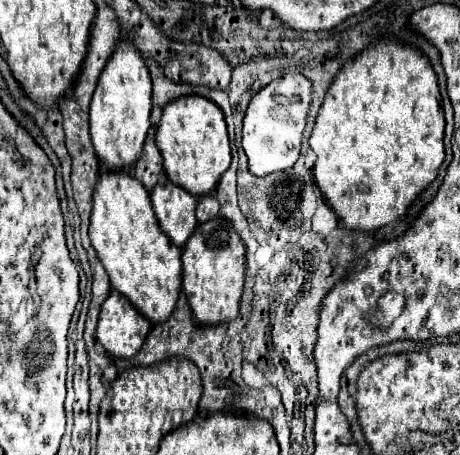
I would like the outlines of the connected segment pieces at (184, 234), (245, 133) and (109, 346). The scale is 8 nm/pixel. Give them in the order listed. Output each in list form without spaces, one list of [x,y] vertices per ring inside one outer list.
[[[162,174],[158,184],[150,190],[150,200],[164,234],[176,246],[184,246],[198,224],[194,214],[196,198]]]
[[[288,72],[252,96],[242,126],[242,148],[254,176],[268,176],[272,172],[286,170],[298,160],[310,102],[312,80],[300,72]]]
[[[112,290],[100,308],[96,340],[110,356],[132,358],[140,352],[152,324],[128,302],[124,294]]]

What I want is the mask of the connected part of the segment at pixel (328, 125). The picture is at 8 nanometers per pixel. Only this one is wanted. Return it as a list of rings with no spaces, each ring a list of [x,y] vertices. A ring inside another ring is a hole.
[[[382,40],[376,42],[372,48],[368,48],[368,52],[362,52],[356,60],[352,60],[352,64],[348,64],[348,68],[342,68],[336,76],[336,80],[332,82],[332,88],[328,90],[328,96],[324,98],[324,104],[316,116],[316,124],[310,136],[310,148],[316,154],[316,162],[312,166],[312,174],[314,180],[326,200],[326,204],[334,210],[334,214],[338,216],[338,220],[350,228],[350,230],[378,230],[390,222],[398,222],[400,218],[406,216],[410,204],[418,198],[420,192],[426,190],[426,186],[438,176],[438,168],[444,162],[444,112],[440,106],[440,90],[438,90],[438,80],[436,74],[428,62],[426,56],[422,56],[418,50],[404,46],[400,42],[390,42],[390,40]]]

